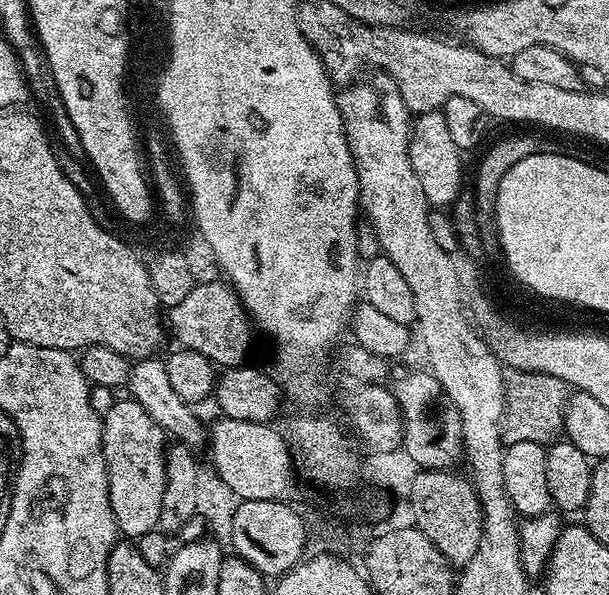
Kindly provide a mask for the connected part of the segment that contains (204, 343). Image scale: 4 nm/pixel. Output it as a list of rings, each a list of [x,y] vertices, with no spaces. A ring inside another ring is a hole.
[[[208,281],[205,285],[196,283],[190,293],[183,301],[169,310],[170,323],[168,327],[172,336],[176,337],[176,343],[190,351],[198,351],[198,355],[206,355],[206,359],[212,361],[216,367],[235,367],[245,364],[248,348],[252,345],[253,322],[250,320],[248,312],[244,310],[240,303],[240,297],[231,285],[220,281]]]

